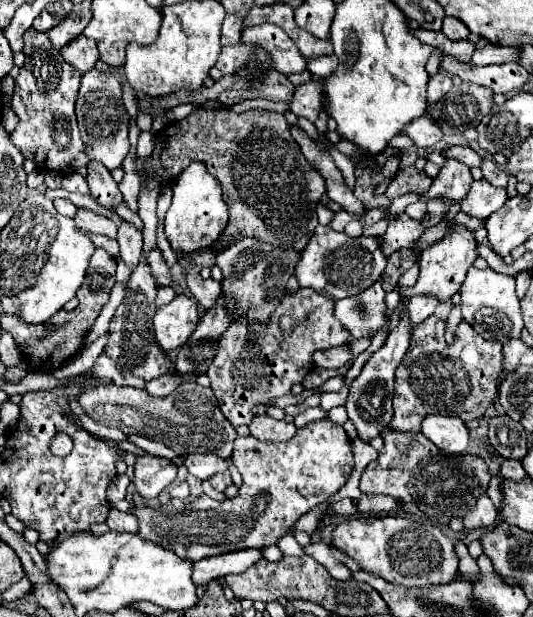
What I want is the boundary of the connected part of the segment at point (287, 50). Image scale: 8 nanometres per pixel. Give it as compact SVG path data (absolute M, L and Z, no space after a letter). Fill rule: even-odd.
M263 23L263 25L247 27L247 29L243 29L241 41L257 43L263 49L267 49L273 59L273 67L283 75L301 73L307 67L303 55L299 55L299 49L295 47L295 43L291 43L287 33L283 29L279 29L277 25Z

